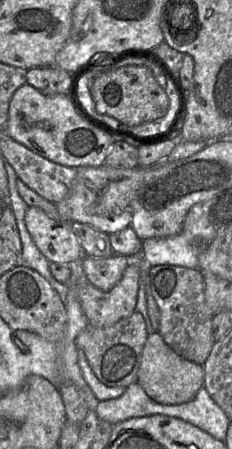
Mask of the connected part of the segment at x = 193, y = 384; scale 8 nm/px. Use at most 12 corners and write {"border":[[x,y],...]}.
{"border":[[149,334],[138,383],[160,404],[192,400],[202,365]]}

